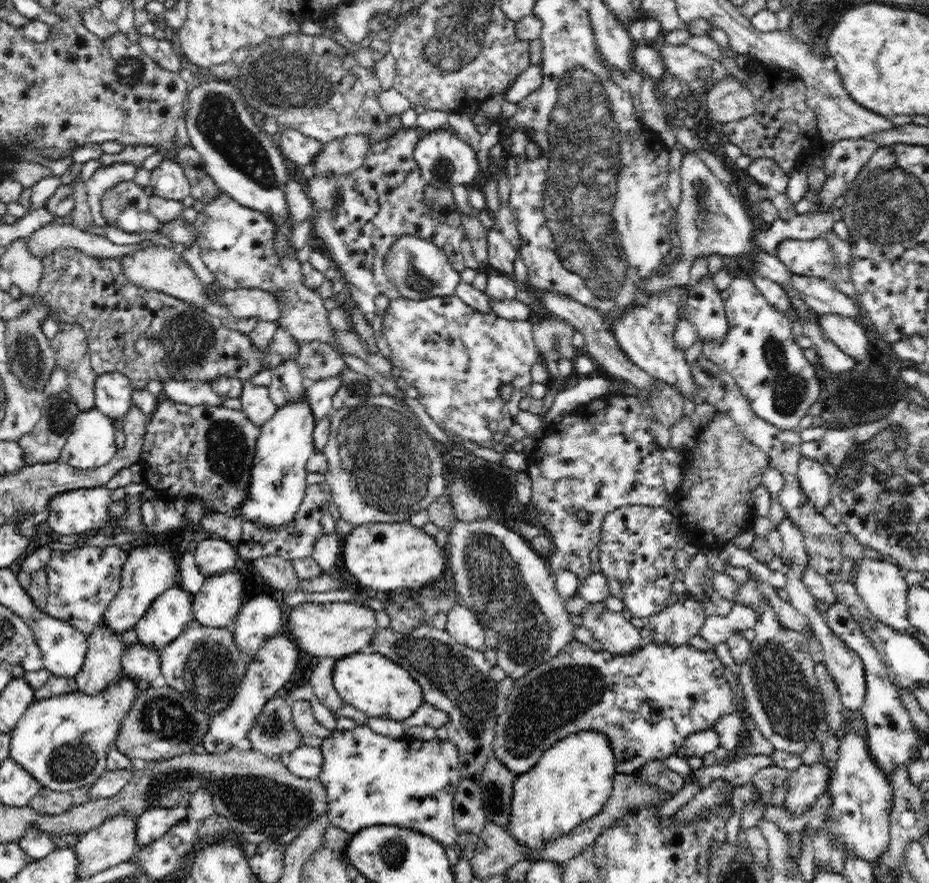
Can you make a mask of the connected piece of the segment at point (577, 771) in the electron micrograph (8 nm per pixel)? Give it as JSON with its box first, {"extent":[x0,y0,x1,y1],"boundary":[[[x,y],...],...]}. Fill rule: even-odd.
{"extent":[506,731,614,862],"boundary":[[[580,731],[555,742],[528,772],[512,782],[510,818],[506,831],[524,848],[524,859],[534,862],[539,852],[559,836],[598,814],[612,794],[614,753],[604,733]]]}

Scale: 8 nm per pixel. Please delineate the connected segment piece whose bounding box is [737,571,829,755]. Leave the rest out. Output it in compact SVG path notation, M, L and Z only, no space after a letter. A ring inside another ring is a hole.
M749 571L748 579L740 584L737 592L738 603L752 608L758 616L753 630L756 638L751 642L751 652L740 663L739 680L743 689L748 715L757 724L758 730L772 743L774 750L783 750L792 754L801 754L812 742L821 743L829 731L824 711L824 700L818 688L815 675L815 662L809 652L809 640L800 632L784 629L774 613L772 604L765 599L758 589L759 577Z

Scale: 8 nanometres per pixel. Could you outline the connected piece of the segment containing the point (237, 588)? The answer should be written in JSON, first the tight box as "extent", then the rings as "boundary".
{"extent":[192,569,243,627],"boundary":[[[234,569],[205,580],[202,589],[193,596],[192,615],[202,626],[230,627],[243,606],[242,580]]]}

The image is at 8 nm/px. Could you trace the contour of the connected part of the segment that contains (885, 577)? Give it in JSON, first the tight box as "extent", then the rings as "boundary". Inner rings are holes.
{"extent":[856,558,909,632],"boundary":[[[864,558],[856,563],[858,575],[856,578],[856,591],[862,597],[864,605],[874,618],[896,631],[907,632],[909,625],[907,591],[908,584],[904,581],[904,572],[894,562],[870,560]]]}

